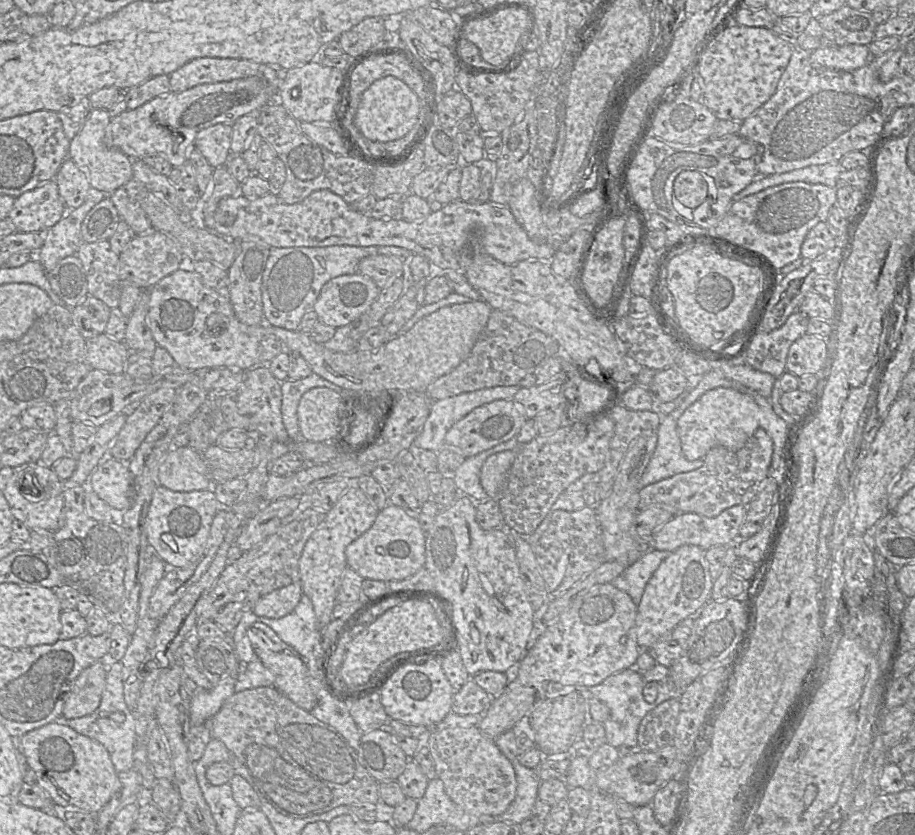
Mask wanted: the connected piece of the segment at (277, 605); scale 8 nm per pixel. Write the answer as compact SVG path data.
M299 582L276 589L258 600L252 612L260 617L277 619L289 614L302 596Z

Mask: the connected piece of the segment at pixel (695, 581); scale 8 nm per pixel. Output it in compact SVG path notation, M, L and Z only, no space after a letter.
M687 544L671 552L649 579L637 607L635 634L640 651L648 650L683 619L697 615L710 601L712 586L704 549Z

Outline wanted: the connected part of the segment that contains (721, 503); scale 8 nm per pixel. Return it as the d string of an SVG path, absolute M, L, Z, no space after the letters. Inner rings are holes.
M758 427L741 449L730 450L715 446L704 456L704 463L700 468L642 487L639 491L639 510L654 505L668 505L681 513L693 512L715 517L734 505L746 505L759 491L760 484L767 476L772 452L770 436Z

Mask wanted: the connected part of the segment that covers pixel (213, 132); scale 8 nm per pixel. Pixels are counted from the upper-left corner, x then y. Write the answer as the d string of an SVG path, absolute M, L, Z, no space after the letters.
M218 123L202 129L196 135L194 146L213 167L227 164L231 158L232 125Z

